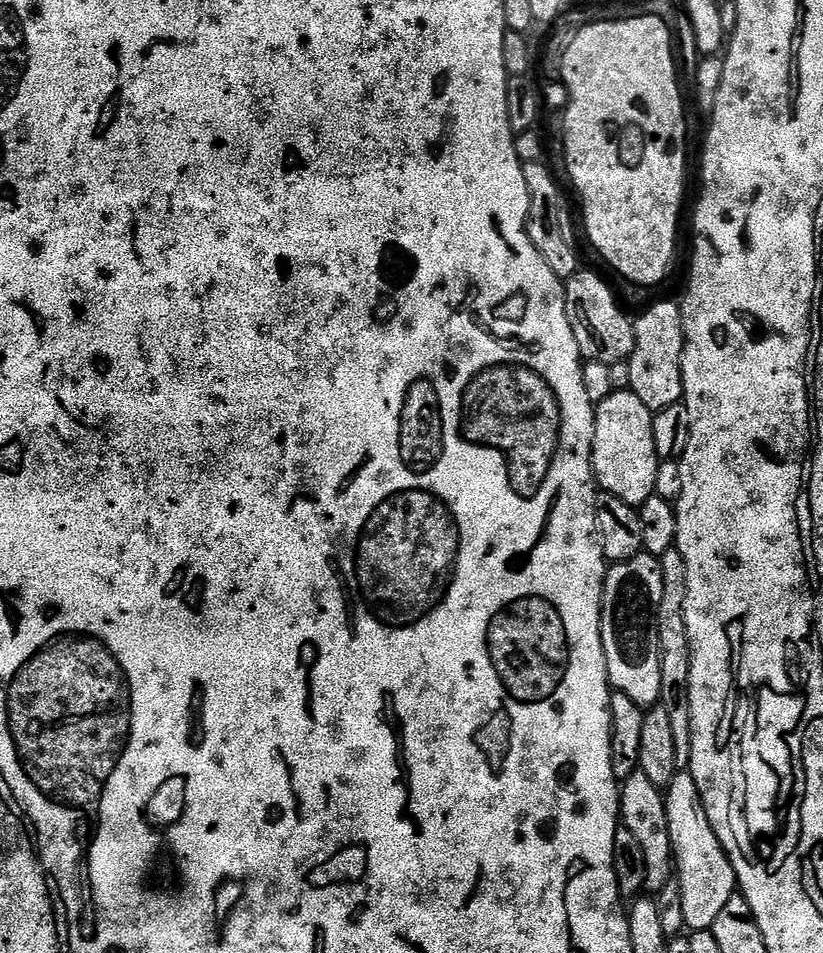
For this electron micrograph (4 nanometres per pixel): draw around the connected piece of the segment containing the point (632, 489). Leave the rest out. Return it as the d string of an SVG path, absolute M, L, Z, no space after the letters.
M631 390L612 392L602 403L595 405L596 425L592 443L592 475L607 495L639 509L656 490L656 471L661 460L654 450L654 413Z

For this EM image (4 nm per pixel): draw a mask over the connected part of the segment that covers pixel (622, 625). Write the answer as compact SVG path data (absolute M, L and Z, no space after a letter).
M647 554L613 563L604 574L600 629L608 683L645 710L659 705L662 690L654 635L654 605L661 598L661 587L659 559Z

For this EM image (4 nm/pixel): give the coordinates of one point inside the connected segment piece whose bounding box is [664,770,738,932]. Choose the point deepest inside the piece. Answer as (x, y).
(707, 881)

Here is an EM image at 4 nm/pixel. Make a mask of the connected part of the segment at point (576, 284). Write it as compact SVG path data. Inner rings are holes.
M577 271L564 284L564 309L570 322L570 330L574 330L574 342L578 342L578 350L585 361L593 364L612 365L627 361L634 350L634 324L626 313L620 309L612 288L600 276L592 272Z

